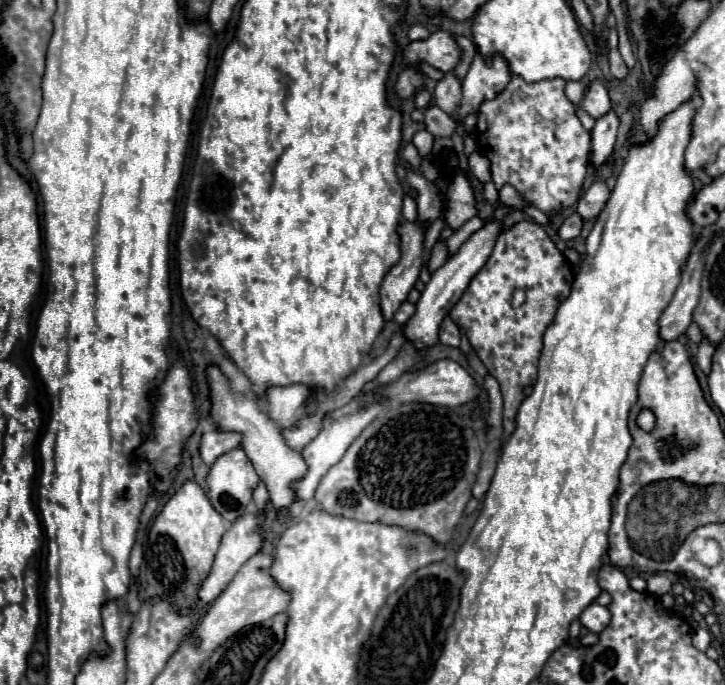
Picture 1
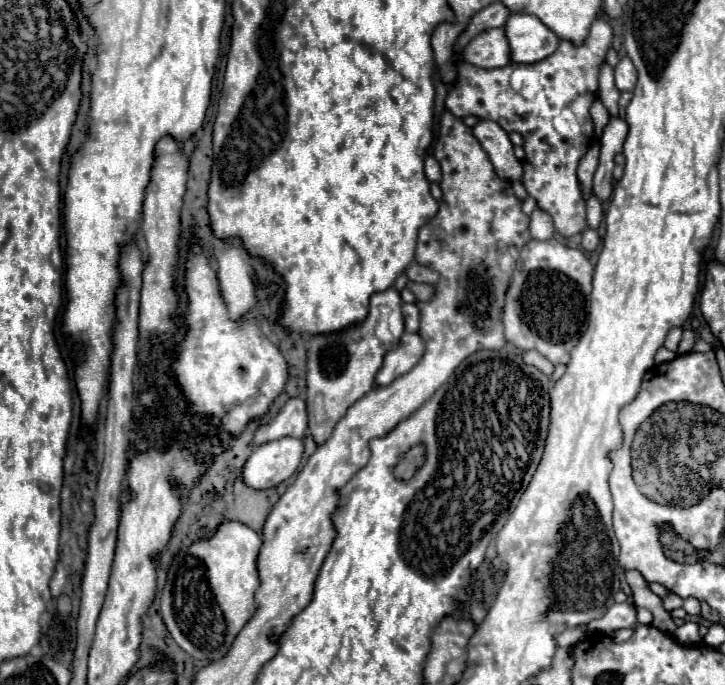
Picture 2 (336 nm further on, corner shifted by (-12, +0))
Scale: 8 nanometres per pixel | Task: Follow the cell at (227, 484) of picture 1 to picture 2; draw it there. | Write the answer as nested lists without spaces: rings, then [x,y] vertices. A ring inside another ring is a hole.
[[[280,438],[280,442],[258,446],[242,466],[242,480],[256,490],[274,488],[296,472],[302,454],[300,438]]]

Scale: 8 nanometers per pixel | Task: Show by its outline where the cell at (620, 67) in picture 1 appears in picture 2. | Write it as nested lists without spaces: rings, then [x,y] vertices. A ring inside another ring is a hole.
[[[628,56],[620,58],[620,62],[614,68],[614,78],[616,78],[616,88],[632,92],[636,86],[636,68]]]

